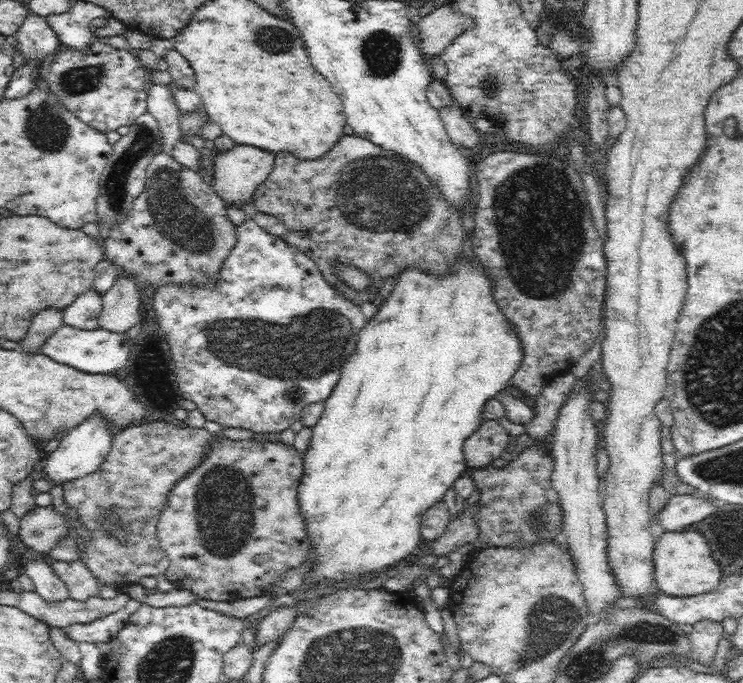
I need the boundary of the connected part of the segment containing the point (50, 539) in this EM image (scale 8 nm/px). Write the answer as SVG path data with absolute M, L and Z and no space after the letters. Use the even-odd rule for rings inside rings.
M52 505L37 506L20 520L18 537L36 553L46 554L62 540L70 538L70 522Z

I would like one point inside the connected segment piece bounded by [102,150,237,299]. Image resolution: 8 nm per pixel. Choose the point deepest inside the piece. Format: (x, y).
(178, 232)

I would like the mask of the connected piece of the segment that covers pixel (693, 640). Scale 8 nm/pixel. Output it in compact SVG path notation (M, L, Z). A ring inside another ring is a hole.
M708 619L694 623L690 632L691 662L709 666L712 664L718 648L718 642L725 633L722 622Z

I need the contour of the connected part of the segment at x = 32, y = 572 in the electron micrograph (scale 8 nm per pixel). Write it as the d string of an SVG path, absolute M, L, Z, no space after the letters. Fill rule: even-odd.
M34 560L25 566L25 574L32 579L35 592L44 600L58 602L69 597L67 585L46 562Z

